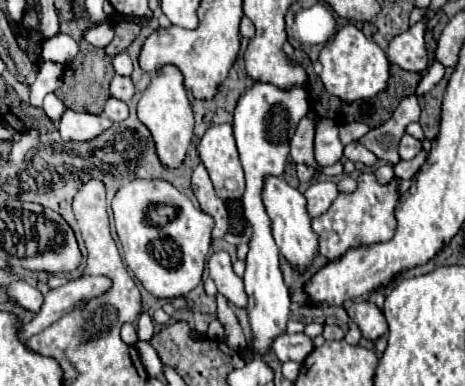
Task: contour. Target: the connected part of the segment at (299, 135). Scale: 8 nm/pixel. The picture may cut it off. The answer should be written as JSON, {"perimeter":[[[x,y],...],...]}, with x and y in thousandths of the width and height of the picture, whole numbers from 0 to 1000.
{"perimeter":[[[652,303],[626,360],[626,412],[634,422],[673,427],[686,443],[686,427],[673,412],[673,350],[677,350],[677,308]]]}

